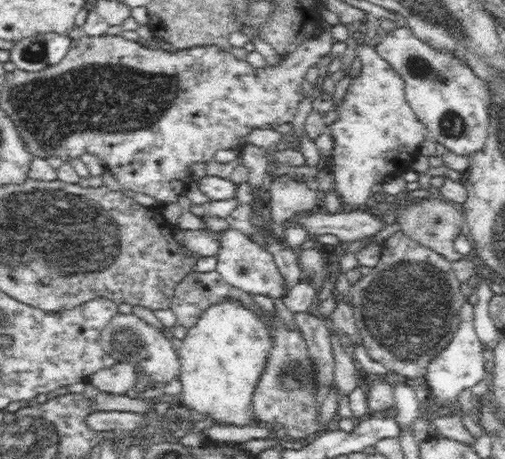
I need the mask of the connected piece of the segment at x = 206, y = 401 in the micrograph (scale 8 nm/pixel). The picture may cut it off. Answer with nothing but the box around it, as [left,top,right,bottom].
[177,299,272,427]

